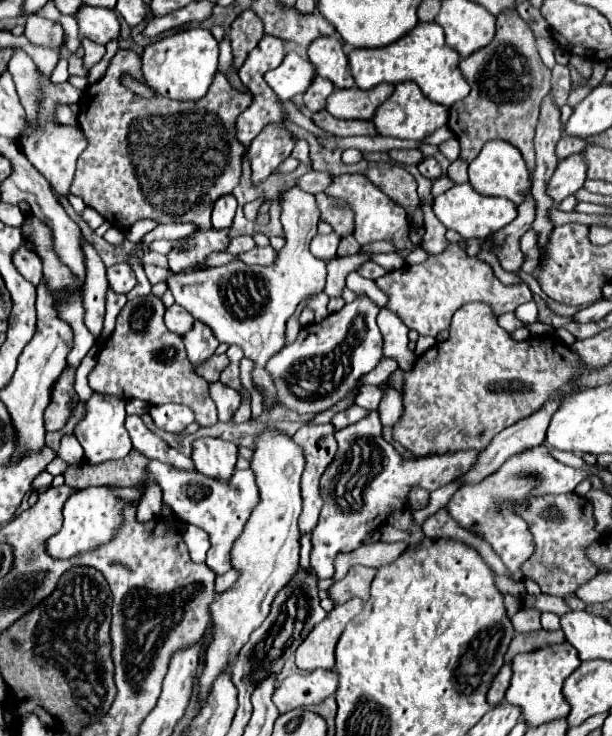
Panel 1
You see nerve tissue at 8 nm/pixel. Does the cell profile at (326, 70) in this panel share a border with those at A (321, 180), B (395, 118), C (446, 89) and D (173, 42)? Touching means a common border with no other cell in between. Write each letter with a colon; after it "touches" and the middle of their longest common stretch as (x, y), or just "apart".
A: apart
B: apart
C: touches (350, 71)
D: apart

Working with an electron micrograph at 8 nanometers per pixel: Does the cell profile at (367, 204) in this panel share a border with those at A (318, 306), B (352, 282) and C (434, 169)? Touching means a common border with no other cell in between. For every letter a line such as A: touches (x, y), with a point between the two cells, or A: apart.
A: apart
B: apart
C: apart

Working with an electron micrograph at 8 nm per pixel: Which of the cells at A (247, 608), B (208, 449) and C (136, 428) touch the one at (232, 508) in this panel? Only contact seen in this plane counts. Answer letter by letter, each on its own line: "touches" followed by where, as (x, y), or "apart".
A: touches (249, 516)
B: touches (213, 478)
C: touches (175, 468)

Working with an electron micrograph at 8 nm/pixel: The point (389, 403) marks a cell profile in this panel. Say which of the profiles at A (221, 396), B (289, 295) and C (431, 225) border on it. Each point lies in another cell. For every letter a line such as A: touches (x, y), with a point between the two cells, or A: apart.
A: apart
B: apart
C: apart

